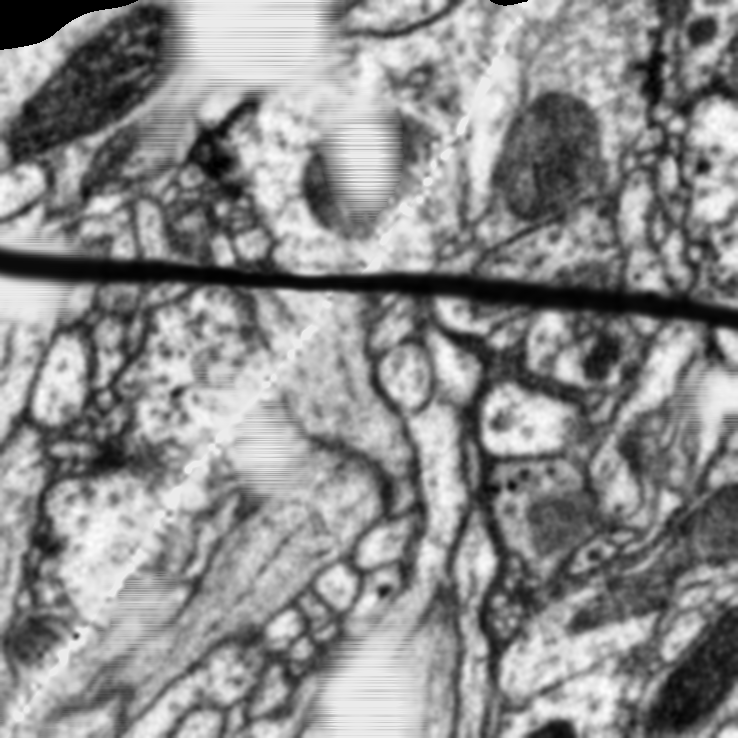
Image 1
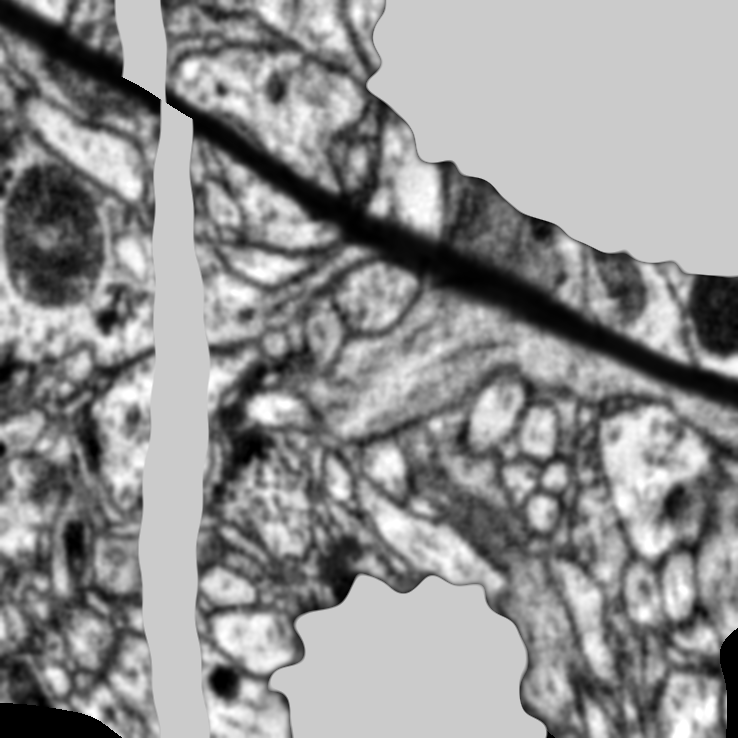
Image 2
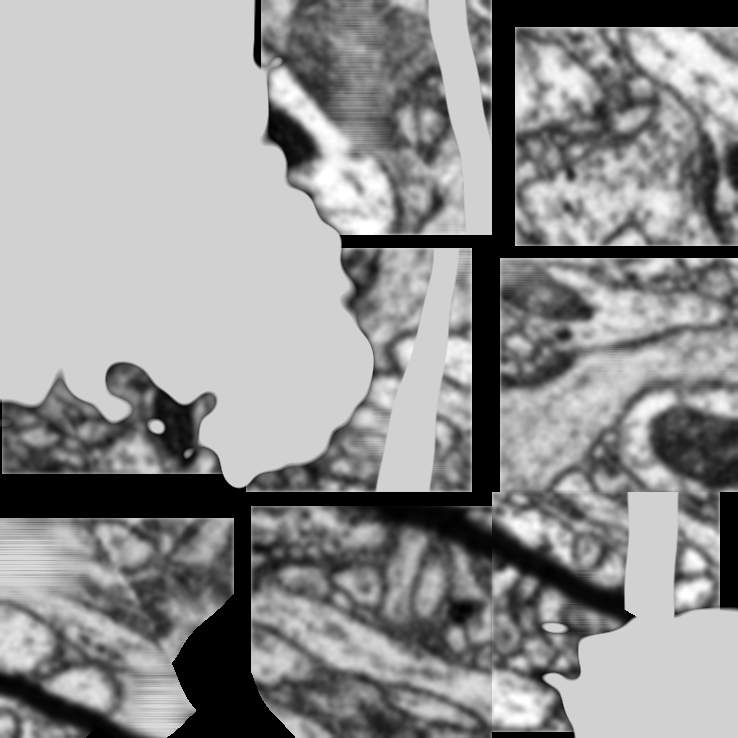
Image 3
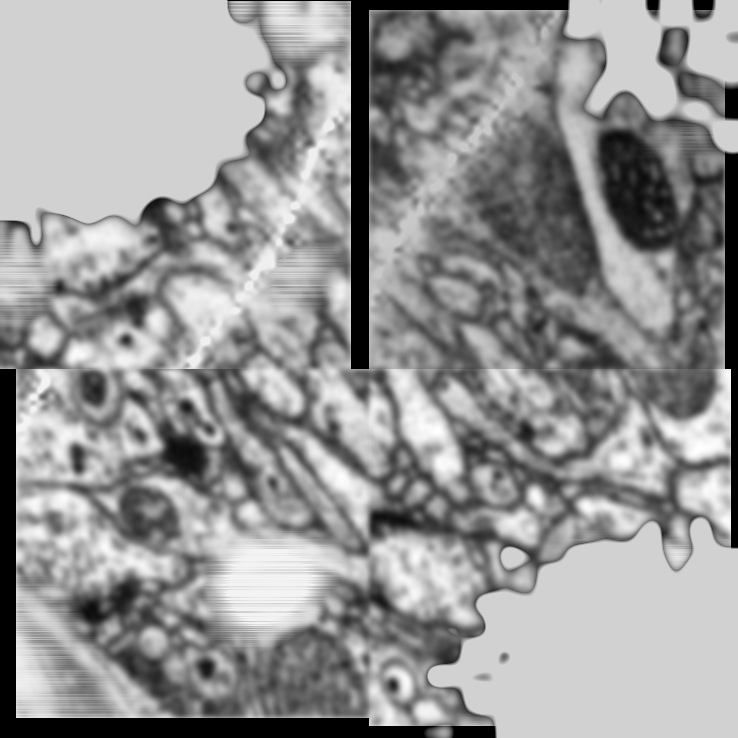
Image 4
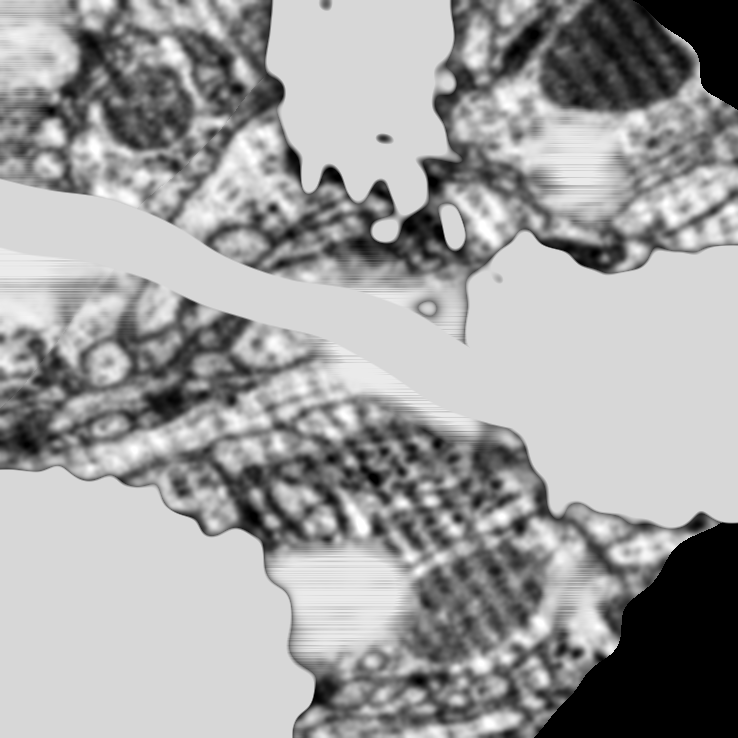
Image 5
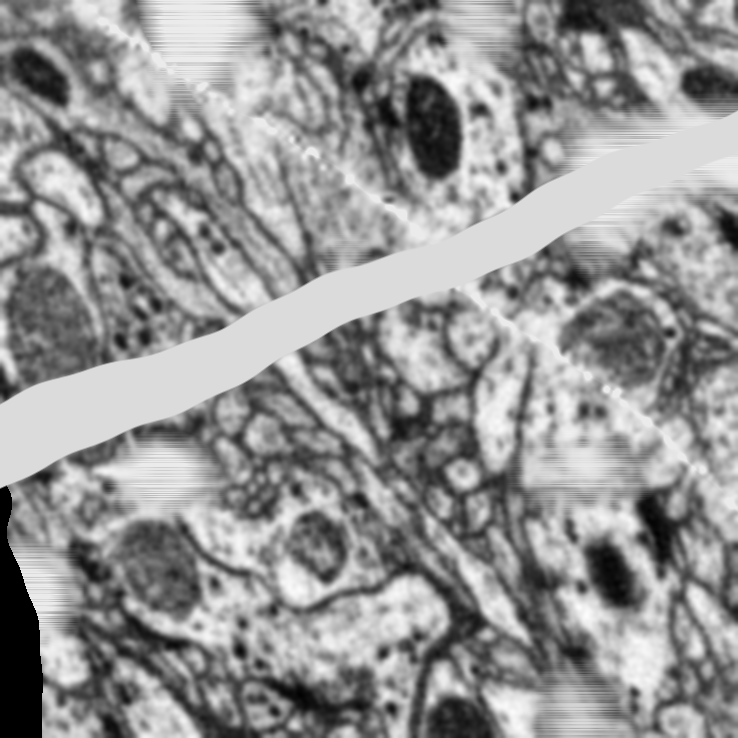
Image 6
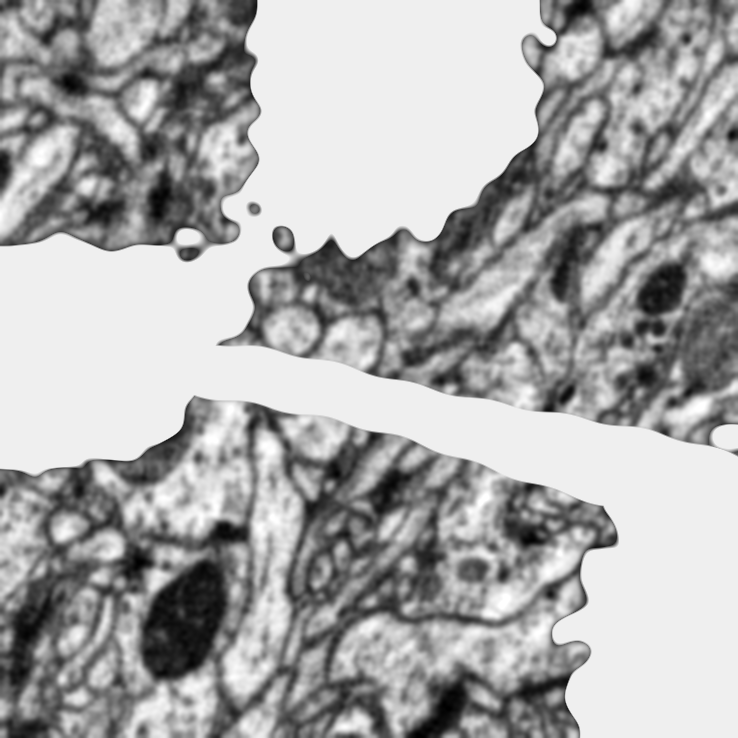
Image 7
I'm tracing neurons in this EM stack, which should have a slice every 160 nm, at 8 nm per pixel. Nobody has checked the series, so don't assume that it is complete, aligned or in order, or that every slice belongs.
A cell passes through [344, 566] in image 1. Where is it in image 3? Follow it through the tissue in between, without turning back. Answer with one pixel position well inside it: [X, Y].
[573, 491]

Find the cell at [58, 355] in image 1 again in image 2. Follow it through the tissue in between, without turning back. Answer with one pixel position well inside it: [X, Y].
[263, 641]

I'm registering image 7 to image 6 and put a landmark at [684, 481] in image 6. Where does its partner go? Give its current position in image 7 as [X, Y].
[102, 555]

